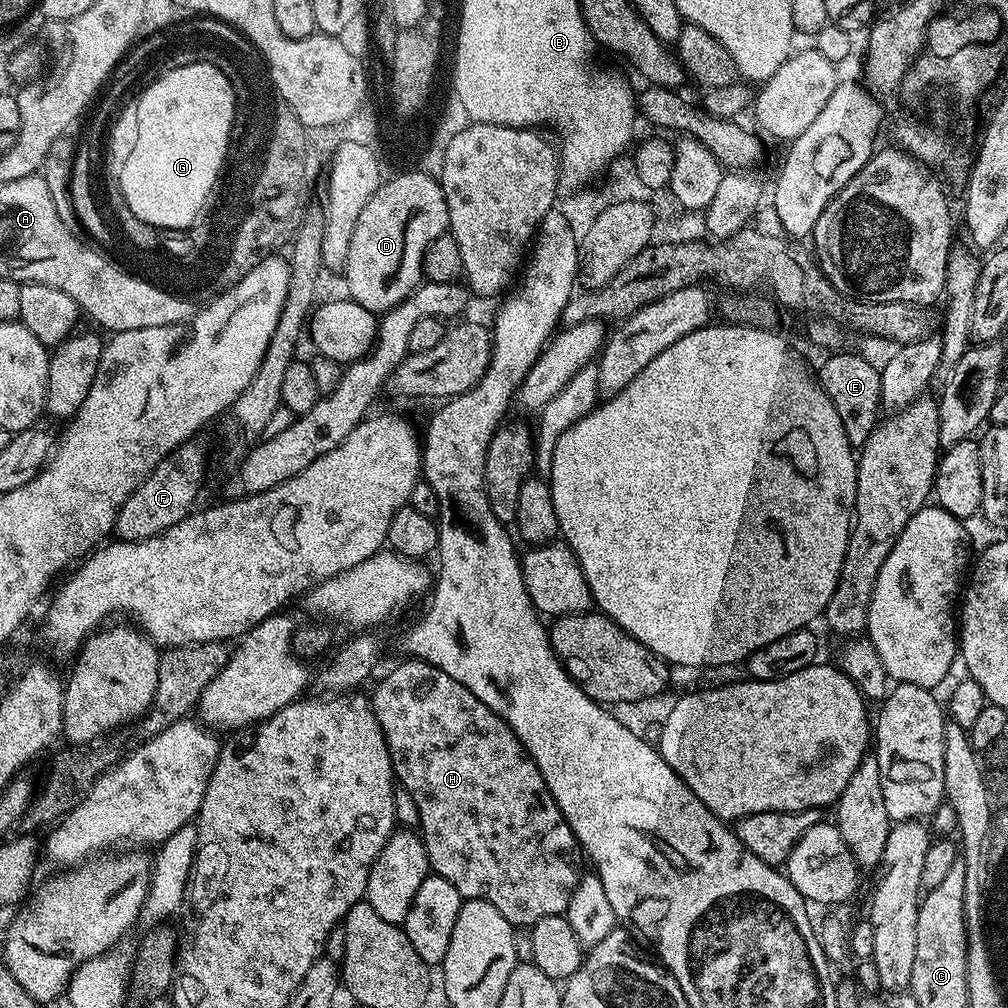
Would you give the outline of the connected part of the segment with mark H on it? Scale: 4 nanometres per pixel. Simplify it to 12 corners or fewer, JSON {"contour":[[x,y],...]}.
{"contour":[[408,658],[370,699],[429,869],[565,915],[576,835],[511,726]]}

